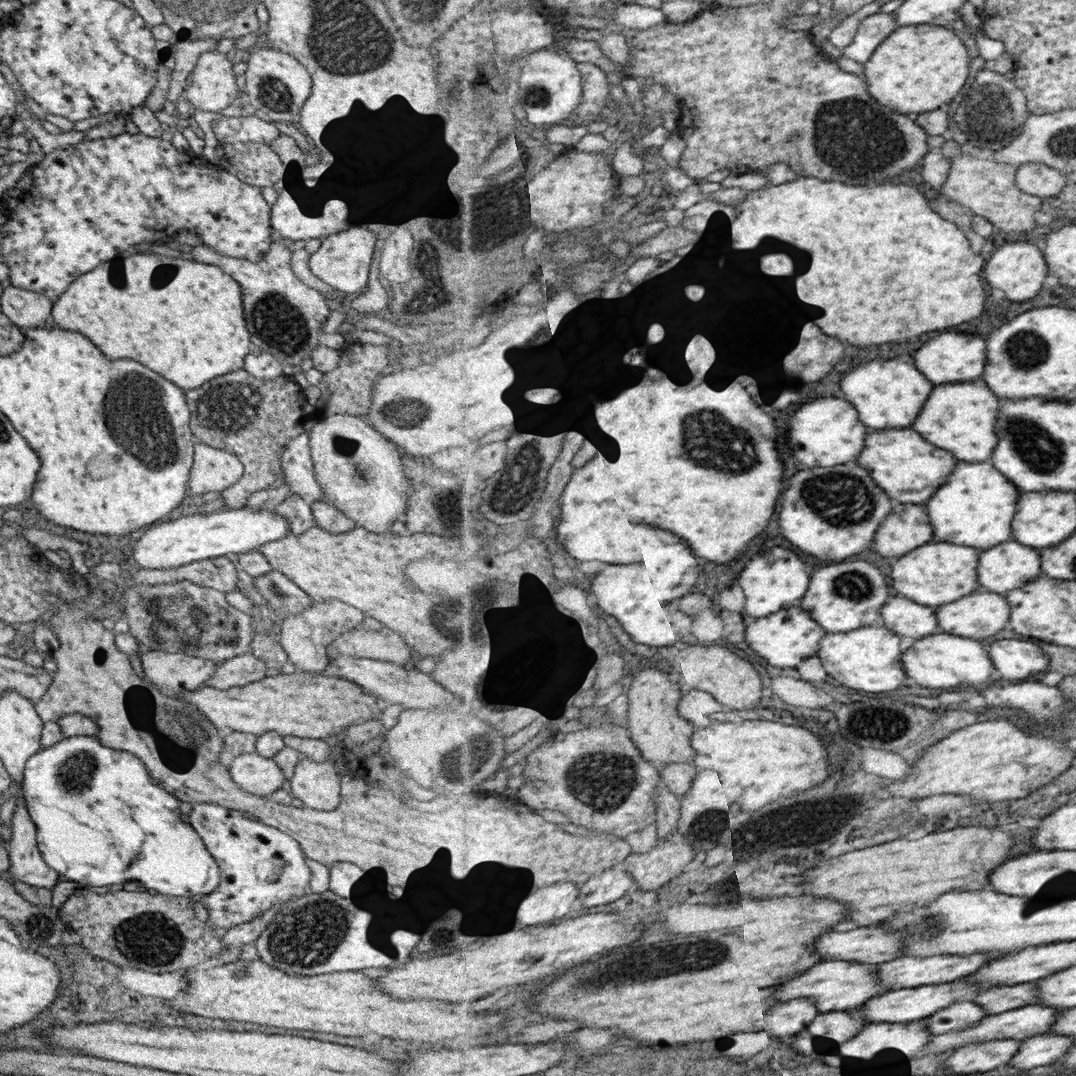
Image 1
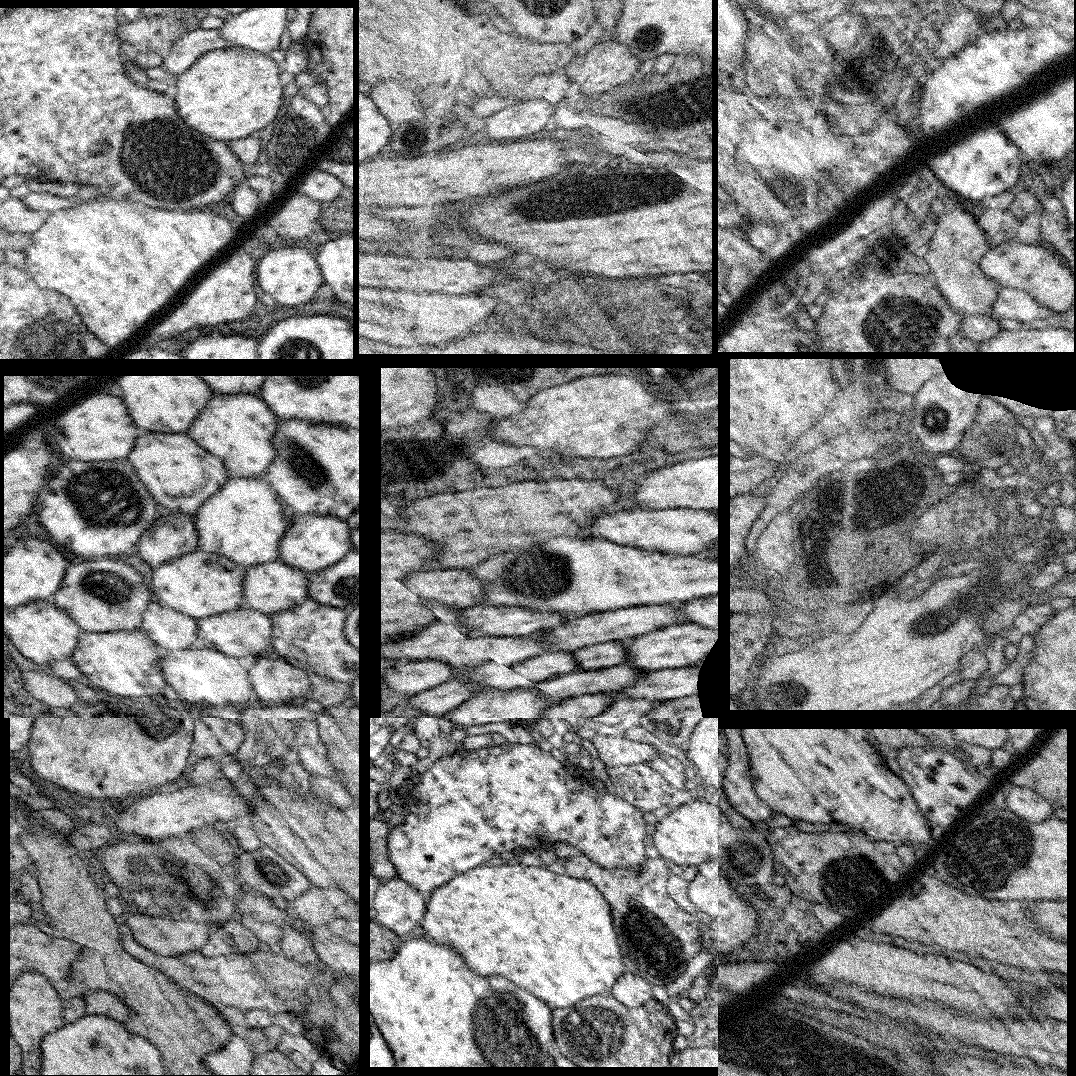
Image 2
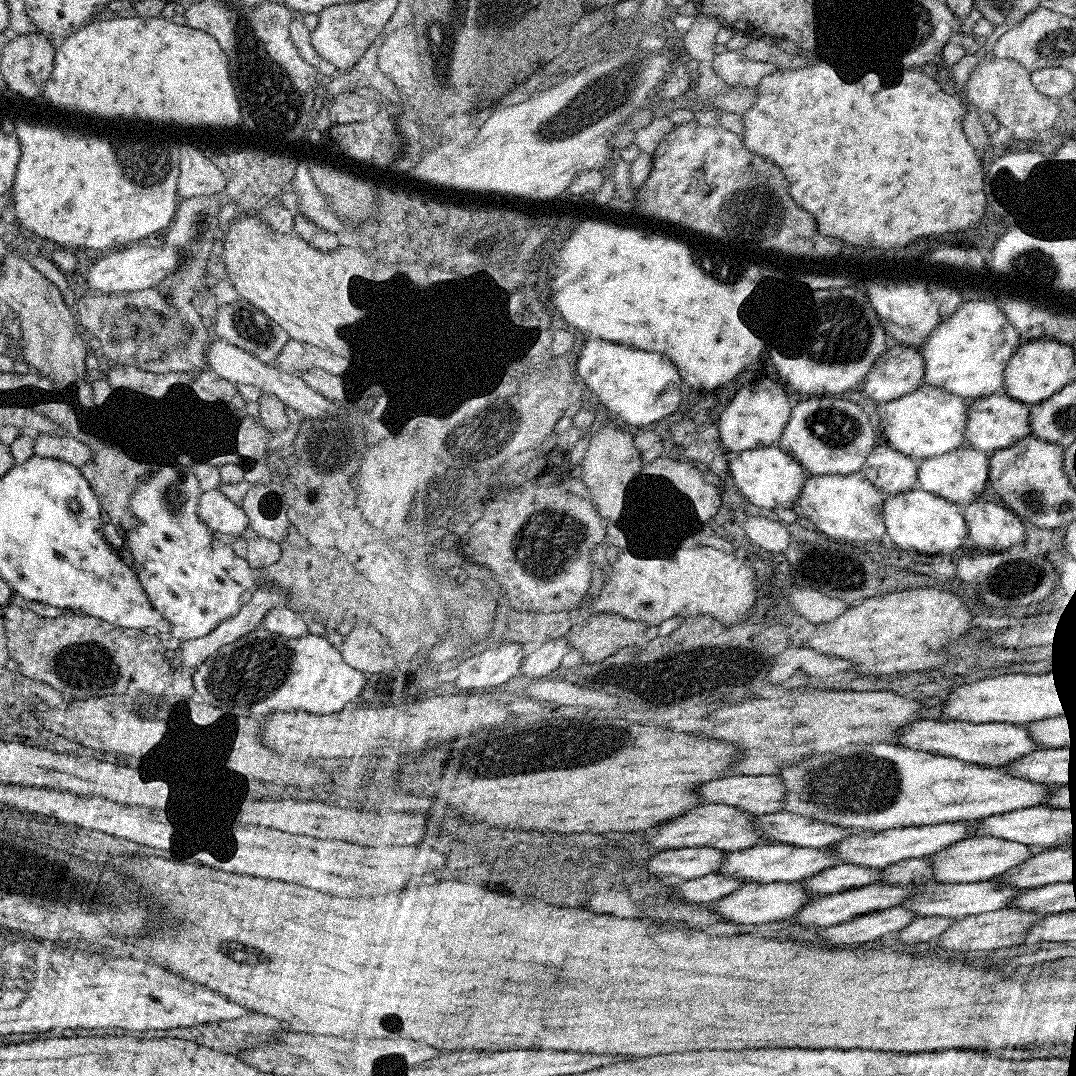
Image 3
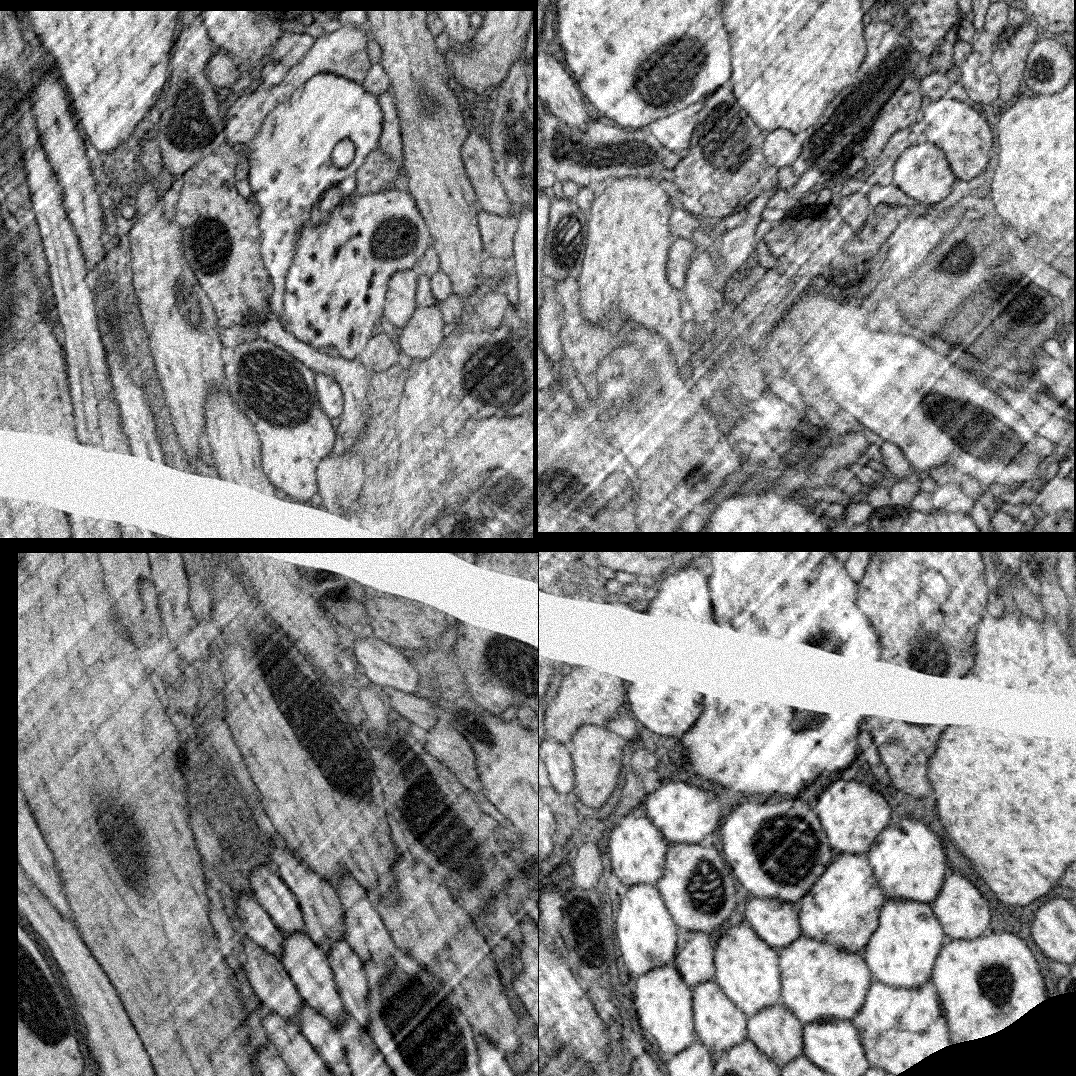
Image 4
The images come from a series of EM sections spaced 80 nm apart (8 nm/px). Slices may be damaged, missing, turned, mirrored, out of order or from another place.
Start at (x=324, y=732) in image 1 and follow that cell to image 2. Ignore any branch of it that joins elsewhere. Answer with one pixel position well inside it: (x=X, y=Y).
(x=272, y=983)

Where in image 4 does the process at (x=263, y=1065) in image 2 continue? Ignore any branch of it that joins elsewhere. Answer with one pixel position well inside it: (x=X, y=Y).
(x=400, y=302)

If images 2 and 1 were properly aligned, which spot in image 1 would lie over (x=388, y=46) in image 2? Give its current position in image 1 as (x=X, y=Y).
(x=418, y=844)

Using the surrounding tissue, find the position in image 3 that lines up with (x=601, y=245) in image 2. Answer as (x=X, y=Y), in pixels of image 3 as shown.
(x=561, y=798)

